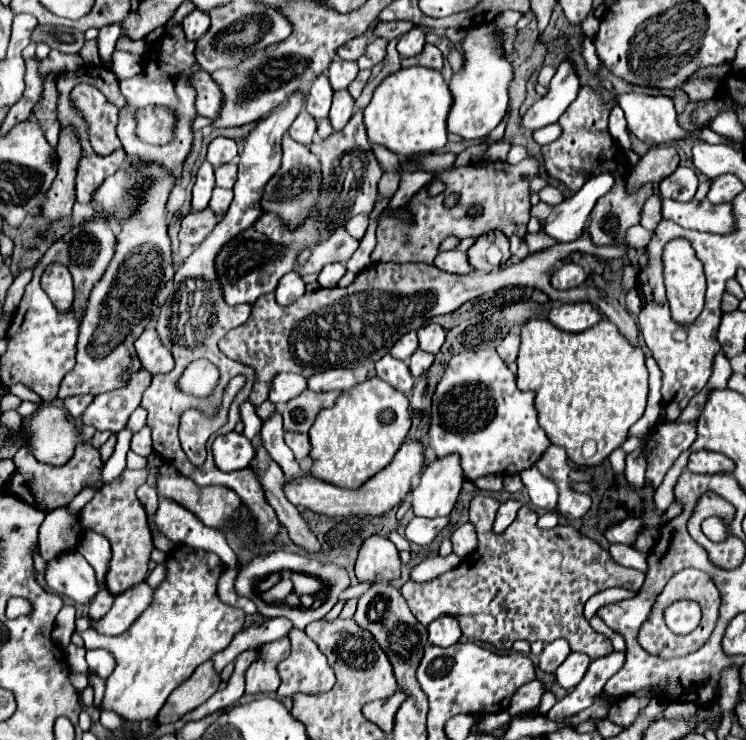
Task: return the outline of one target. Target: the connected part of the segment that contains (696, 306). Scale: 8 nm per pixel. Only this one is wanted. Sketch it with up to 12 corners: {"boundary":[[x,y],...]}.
{"boundary":[[685,238],[663,246],[673,320],[703,308],[705,274]]}

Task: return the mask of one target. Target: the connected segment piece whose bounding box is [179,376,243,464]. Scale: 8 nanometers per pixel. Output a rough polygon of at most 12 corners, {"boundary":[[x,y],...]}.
{"boundary":[[235,376],[213,416],[187,410],[179,440],[193,464],[205,462],[205,444],[226,423],[231,402],[243,386]]}

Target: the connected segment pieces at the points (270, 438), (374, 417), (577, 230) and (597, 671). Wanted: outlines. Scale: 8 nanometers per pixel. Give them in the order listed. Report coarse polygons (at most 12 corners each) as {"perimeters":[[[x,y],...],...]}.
{"perimeters":[[[281,410],[263,420],[261,440],[285,476],[301,472],[285,444]],[[391,354],[309,430],[313,476],[359,488],[411,428]],[[609,172],[557,206],[531,208],[541,230],[557,242],[573,242],[597,198],[609,192]],[[611,652],[589,664],[585,678],[559,700],[549,720],[589,708],[625,662]]]}

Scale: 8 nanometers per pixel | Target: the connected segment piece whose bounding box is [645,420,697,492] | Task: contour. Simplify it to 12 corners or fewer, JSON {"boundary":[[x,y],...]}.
{"boundary":[[697,422],[651,430],[645,486],[653,492],[697,438]]}

